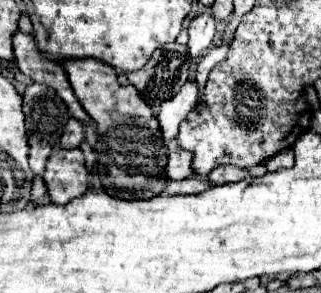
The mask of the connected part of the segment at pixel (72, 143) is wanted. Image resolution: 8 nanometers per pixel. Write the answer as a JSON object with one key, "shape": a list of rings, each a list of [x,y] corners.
{"shape":[[[68,120],[68,124],[66,124],[66,128],[64,128],[64,134],[62,134],[62,138],[60,138],[60,146],[62,148],[78,148],[80,144],[82,144],[82,140],[84,140],[84,128],[82,128],[82,122],[78,122],[78,120]]]}

